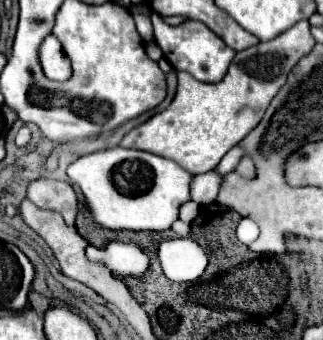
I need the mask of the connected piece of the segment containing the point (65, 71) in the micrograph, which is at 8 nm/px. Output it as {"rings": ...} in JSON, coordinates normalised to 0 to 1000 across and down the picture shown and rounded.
{"rings":[[[142,106],[142,118],[130,124],[124,135],[124,182],[130,182],[130,200],[136,200],[136,218],[155,229],[155,235],[217,235],[223,224],[223,194],[217,194],[217,176],[211,165],[198,159],[192,147],[192,129],[180,124],[173,106]]]}

